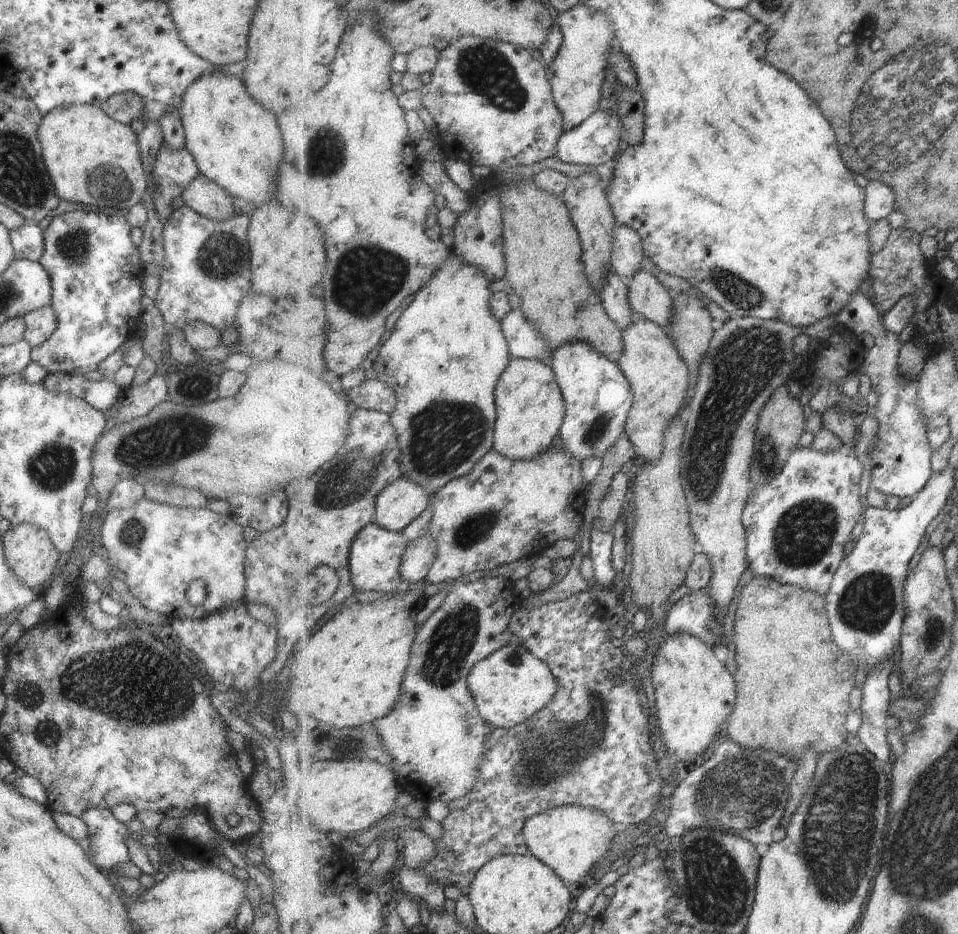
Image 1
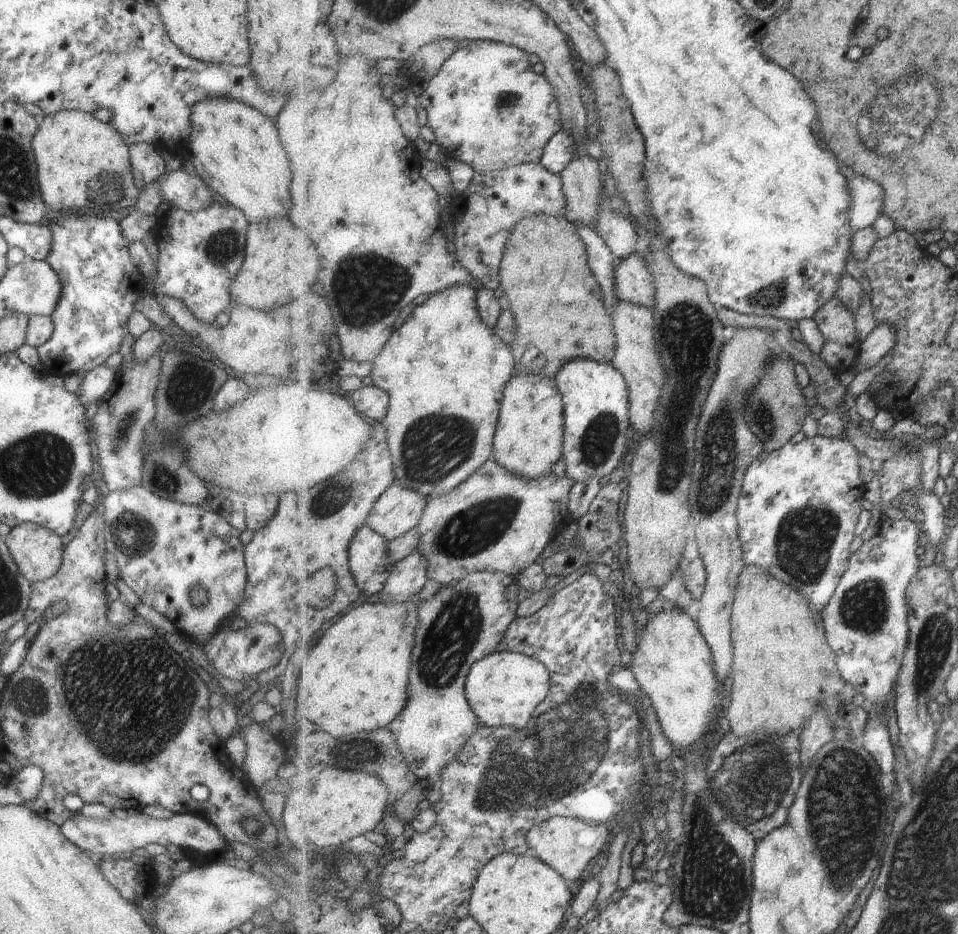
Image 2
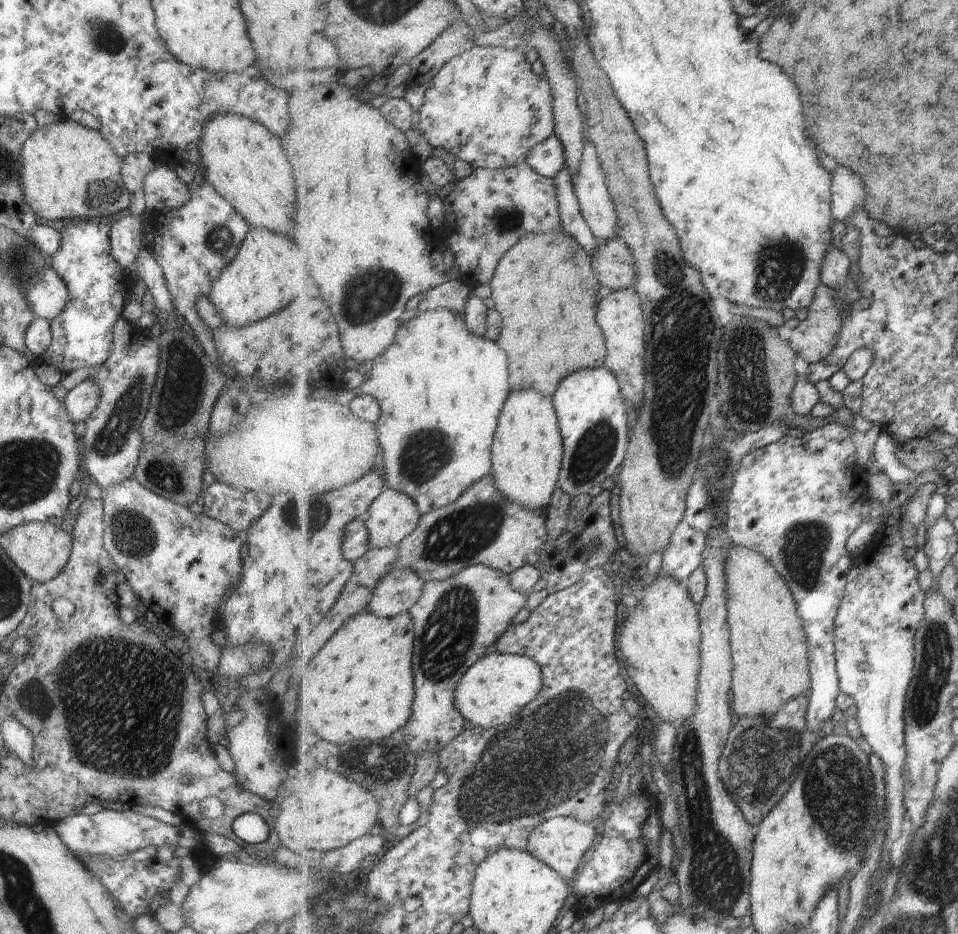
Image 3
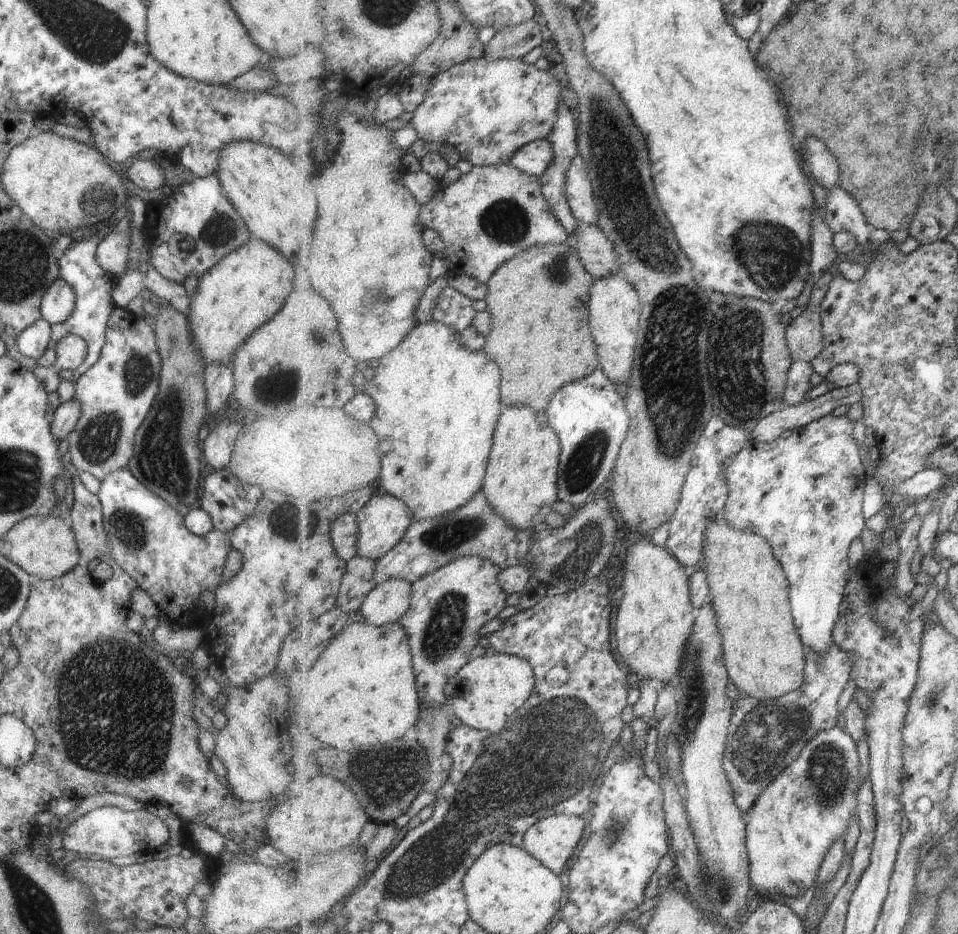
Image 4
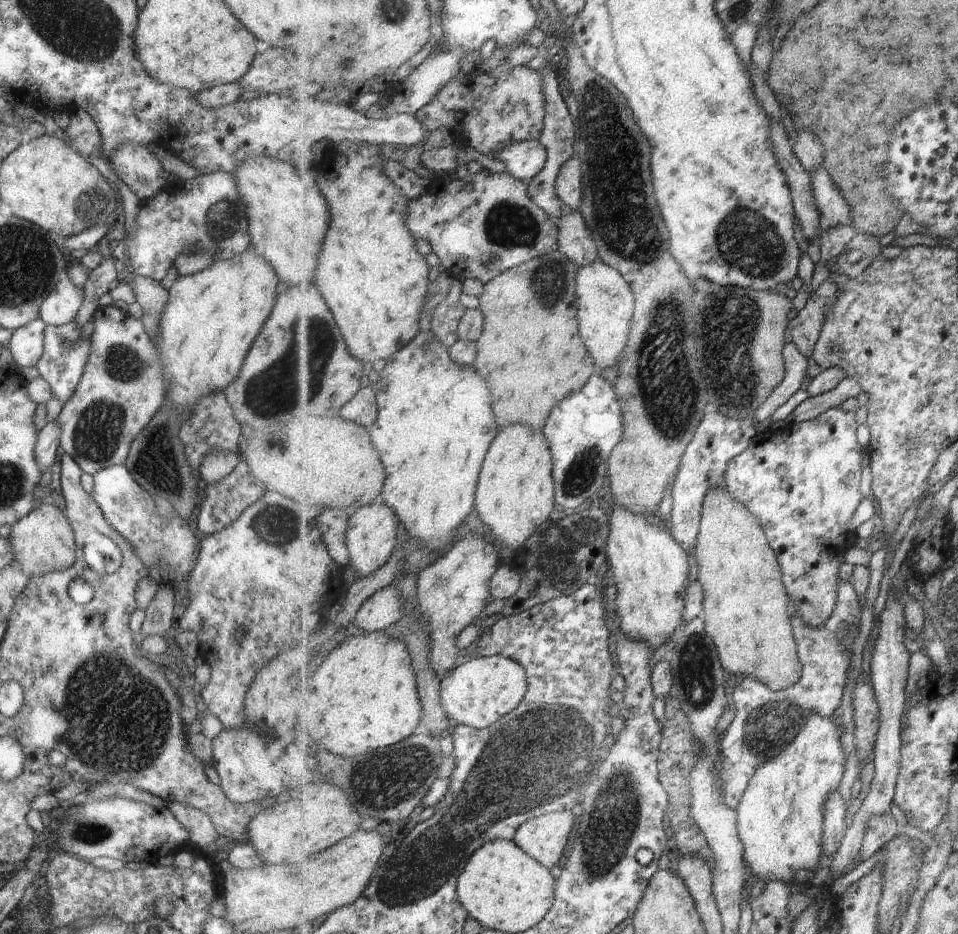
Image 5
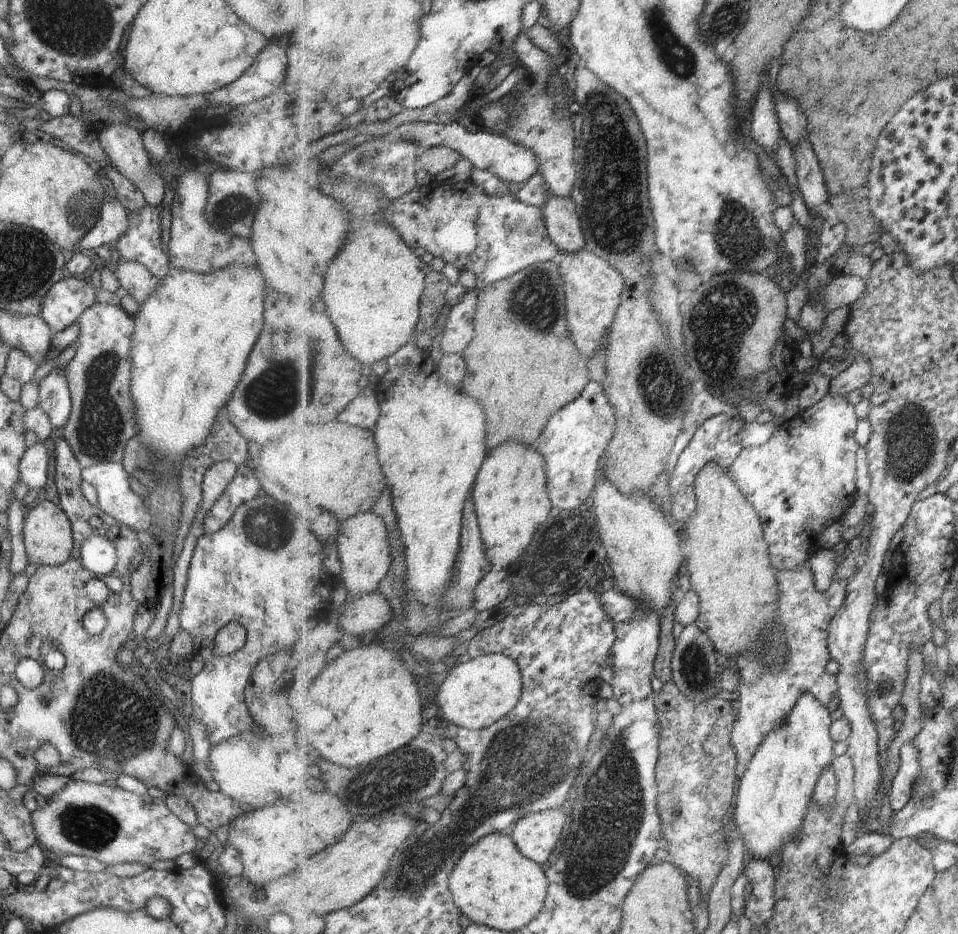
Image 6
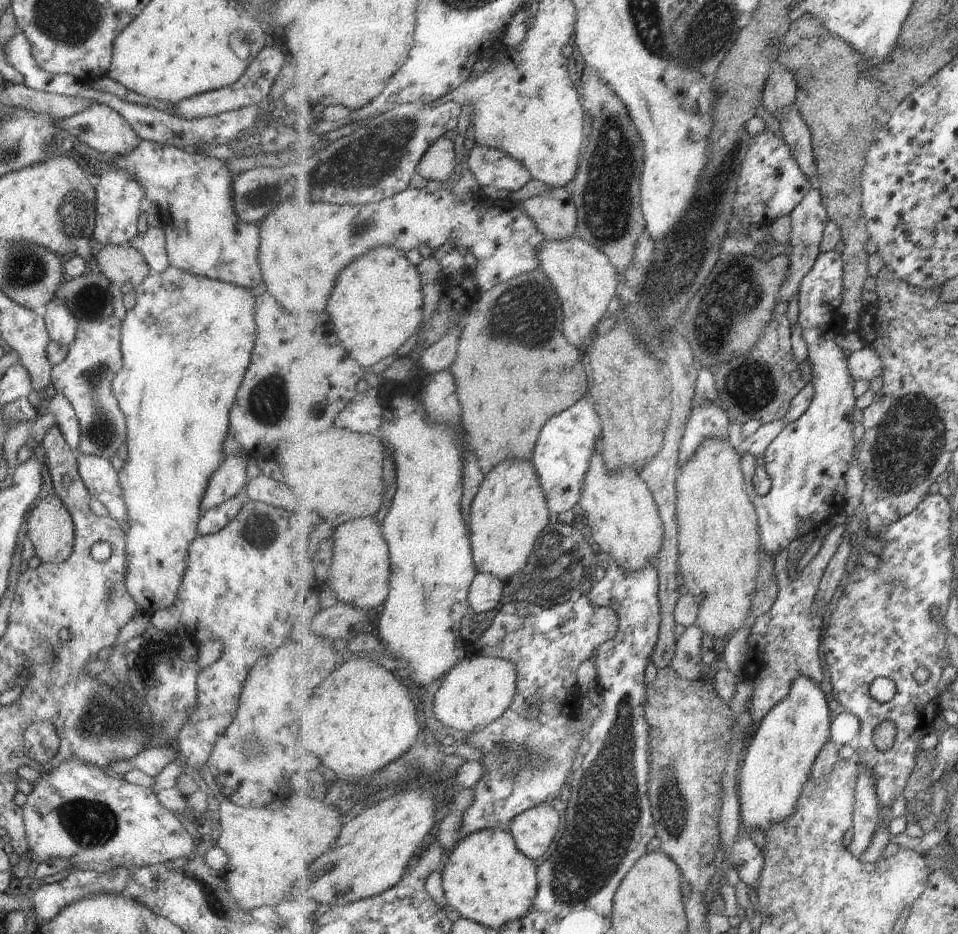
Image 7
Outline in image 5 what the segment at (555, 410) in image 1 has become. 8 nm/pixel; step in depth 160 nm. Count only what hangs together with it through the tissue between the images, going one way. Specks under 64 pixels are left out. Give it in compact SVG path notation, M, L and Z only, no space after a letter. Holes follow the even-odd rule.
M511 424L501 428L497 440L492 442L491 450L484 460L484 468L480 472L475 512L492 528L502 547L521 550L521 546L538 532L539 526L543 526L549 516L555 514L556 503L552 450L544 431L525 424Z

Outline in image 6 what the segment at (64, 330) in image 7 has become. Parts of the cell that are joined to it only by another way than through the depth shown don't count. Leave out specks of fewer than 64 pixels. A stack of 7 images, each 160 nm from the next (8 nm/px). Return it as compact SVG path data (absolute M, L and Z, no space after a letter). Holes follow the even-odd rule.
M63 277L44 296L39 317L56 333L69 326L78 316L96 302L94 280L85 277Z

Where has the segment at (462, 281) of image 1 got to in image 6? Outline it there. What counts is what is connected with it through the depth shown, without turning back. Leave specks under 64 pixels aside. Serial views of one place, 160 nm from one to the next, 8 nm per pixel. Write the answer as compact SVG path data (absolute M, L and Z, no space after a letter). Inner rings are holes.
M415 342L407 343L403 348L400 348L395 354L392 354L388 359L389 362L388 371L384 374L383 380L375 382L376 395L380 402L381 416L379 417L377 426L373 431L376 436L378 446L378 457L387 480L387 488L391 489L393 494L394 507L398 516L399 528L402 532L402 541L405 546L405 554L408 562L407 569L407 584L408 584L408 597L406 603L408 604L408 612L406 617L408 618L407 626L410 631L421 636L436 636L436 626L444 622L446 619L442 616L442 596L448 588L448 584L452 581L453 567L456 565L457 557L460 551L460 538L462 535L462 528L464 527L464 508L465 503L468 502L470 495L472 494L472 488L476 484L477 475L480 474L481 464L485 462L485 456L487 456L487 422L485 422L485 412L481 408L481 404L477 400L473 400L471 396L465 394L463 388L455 388L455 385L446 383L438 373L439 364L434 361L430 352L417 348Z

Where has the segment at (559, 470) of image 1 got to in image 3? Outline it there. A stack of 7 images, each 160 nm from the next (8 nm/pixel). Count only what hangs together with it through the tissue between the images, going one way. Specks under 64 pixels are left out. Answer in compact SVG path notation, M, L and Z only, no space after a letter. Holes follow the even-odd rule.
M491 472L469 485L454 503L422 514L420 525L399 545L400 557L392 570L411 569L424 581L444 581L474 564L490 566L506 575L521 567L536 565L549 540L545 528L546 509L528 509L506 497L498 489L496 476Z

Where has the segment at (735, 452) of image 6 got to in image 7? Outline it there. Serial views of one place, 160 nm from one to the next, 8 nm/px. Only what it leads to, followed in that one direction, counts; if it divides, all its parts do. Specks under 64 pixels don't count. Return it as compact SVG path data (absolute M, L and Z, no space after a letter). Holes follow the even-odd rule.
M715 404L696 407L690 414L685 434L681 443L679 466L680 470L696 455L699 445L705 439L721 439L727 441L731 418L726 410Z

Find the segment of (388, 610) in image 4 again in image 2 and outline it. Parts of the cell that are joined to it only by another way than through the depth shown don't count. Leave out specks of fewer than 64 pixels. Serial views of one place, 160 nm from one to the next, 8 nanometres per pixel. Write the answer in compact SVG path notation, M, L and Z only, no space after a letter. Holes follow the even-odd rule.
M419 550L412 552L407 558L397 561L389 575L385 588L380 593L379 602L381 603L404 603L411 600L417 592L423 590L423 586L429 582L427 557Z

